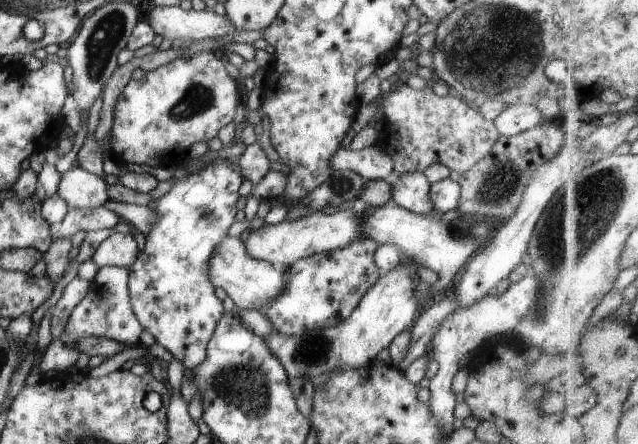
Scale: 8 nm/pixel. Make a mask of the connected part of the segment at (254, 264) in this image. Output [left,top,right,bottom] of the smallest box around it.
[209,236,283,309]

